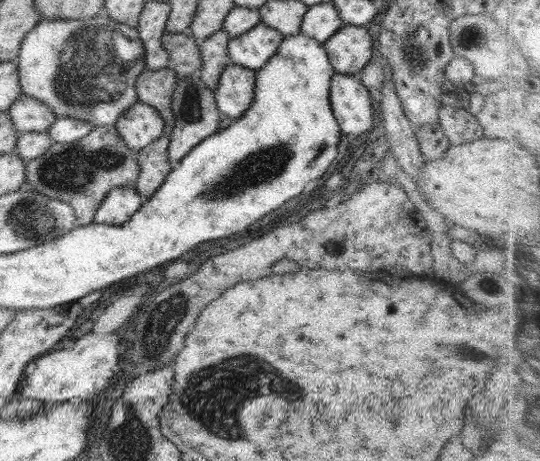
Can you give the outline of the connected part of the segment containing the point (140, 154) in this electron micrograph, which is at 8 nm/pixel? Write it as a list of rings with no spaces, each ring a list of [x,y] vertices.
[[[163,134],[137,152],[139,176],[134,189],[144,200],[153,196],[153,192],[163,184],[165,177],[171,172],[172,167],[167,156],[169,141],[170,137]]]

